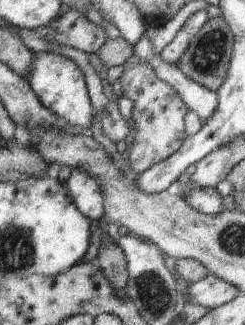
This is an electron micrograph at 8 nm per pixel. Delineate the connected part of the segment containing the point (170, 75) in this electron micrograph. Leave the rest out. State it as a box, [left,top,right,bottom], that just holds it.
[133,33,218,125]

